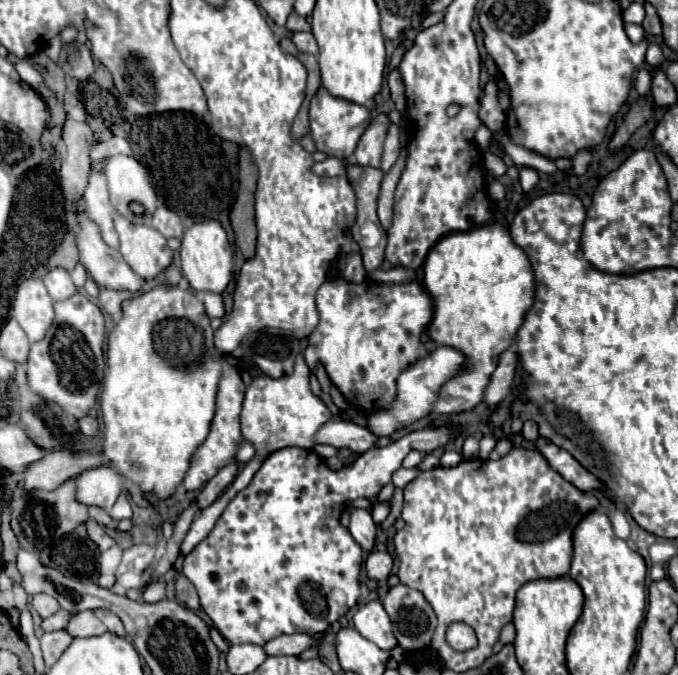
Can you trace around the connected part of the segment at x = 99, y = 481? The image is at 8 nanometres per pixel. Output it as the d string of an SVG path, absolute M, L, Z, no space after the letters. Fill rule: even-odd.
M109 464L89 468L77 478L77 500L109 510L123 492L123 478Z

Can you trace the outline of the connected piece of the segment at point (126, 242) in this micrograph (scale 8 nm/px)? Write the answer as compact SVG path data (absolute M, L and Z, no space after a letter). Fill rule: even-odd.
M115 214L113 220L121 240L119 252L135 274L155 278L173 262L173 250L167 246L163 234L157 234L151 226L133 224L121 214Z

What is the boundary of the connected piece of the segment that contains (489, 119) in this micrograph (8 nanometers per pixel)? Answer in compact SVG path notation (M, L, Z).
M493 78L487 80L485 90L483 90L483 98L481 98L481 110L479 110L479 118L481 122L491 130L491 132L499 132L505 126L505 112L499 106L499 88L495 84Z

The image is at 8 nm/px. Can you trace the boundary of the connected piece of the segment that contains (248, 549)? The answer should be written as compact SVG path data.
M441 424L413 430L391 442L385 448L373 448L361 454L353 464L343 466L339 472L329 470L323 458L311 450L281 448L273 452L257 470L247 488L225 506L215 528L199 542L183 562L183 574L193 582L199 594L201 608L211 618L213 626L231 644L259 644L281 634L315 634L325 632L335 624L359 598L359 574L363 566L363 550L351 538L349 530L341 526L339 518L347 500L367 496L371 502L379 490L391 482L391 474L401 468L409 450L433 452L447 448L461 436L465 428L459 424Z

